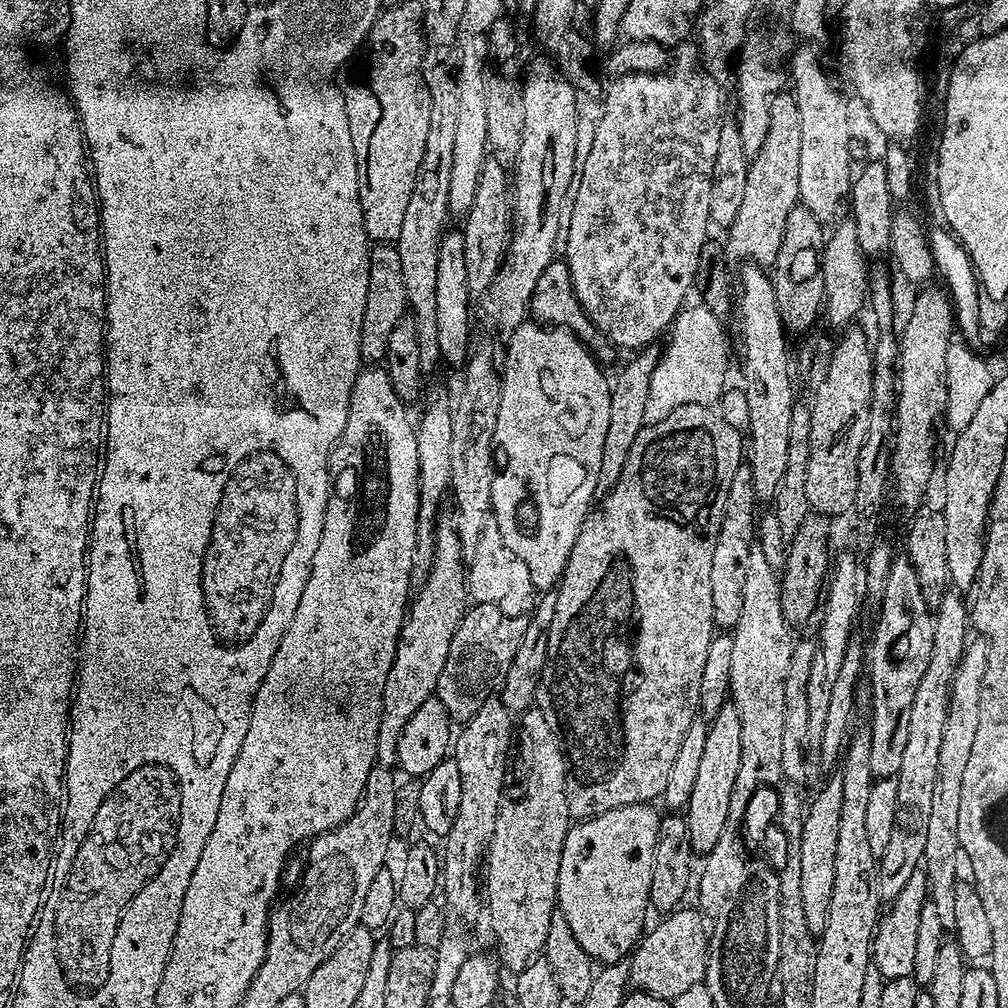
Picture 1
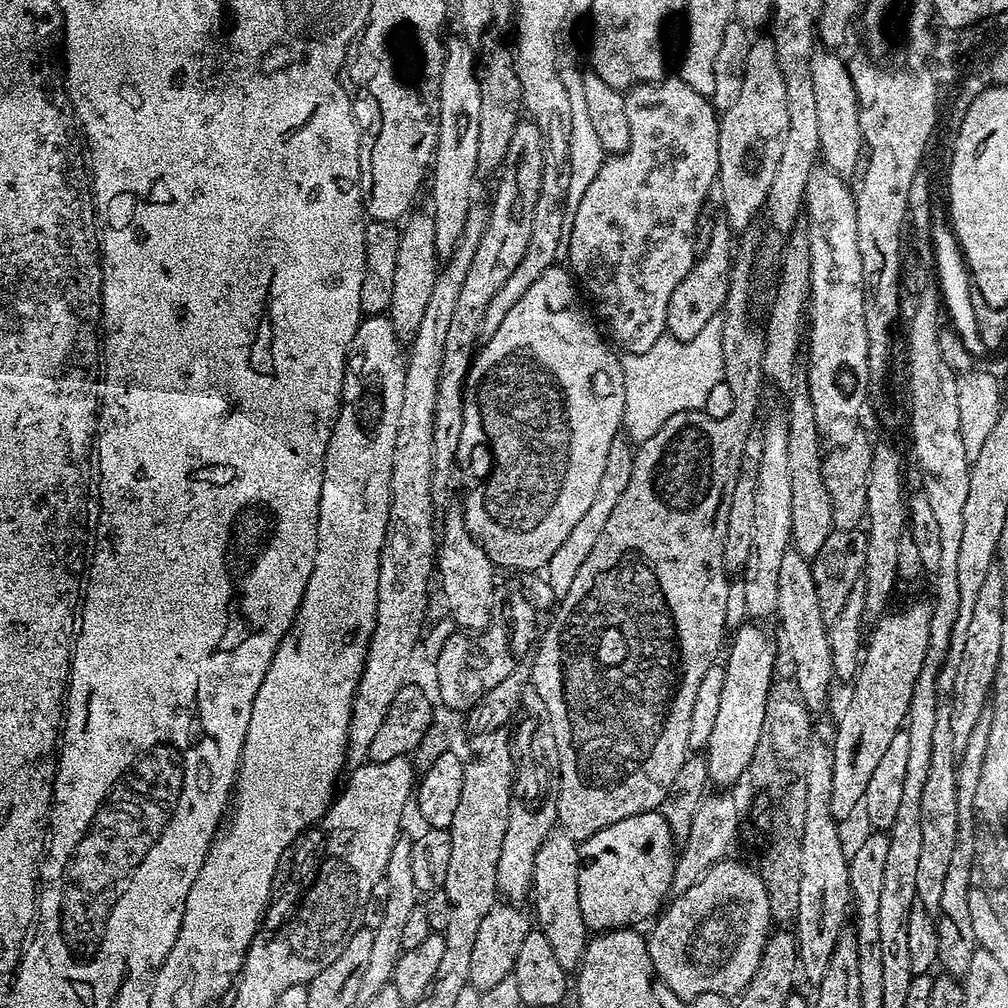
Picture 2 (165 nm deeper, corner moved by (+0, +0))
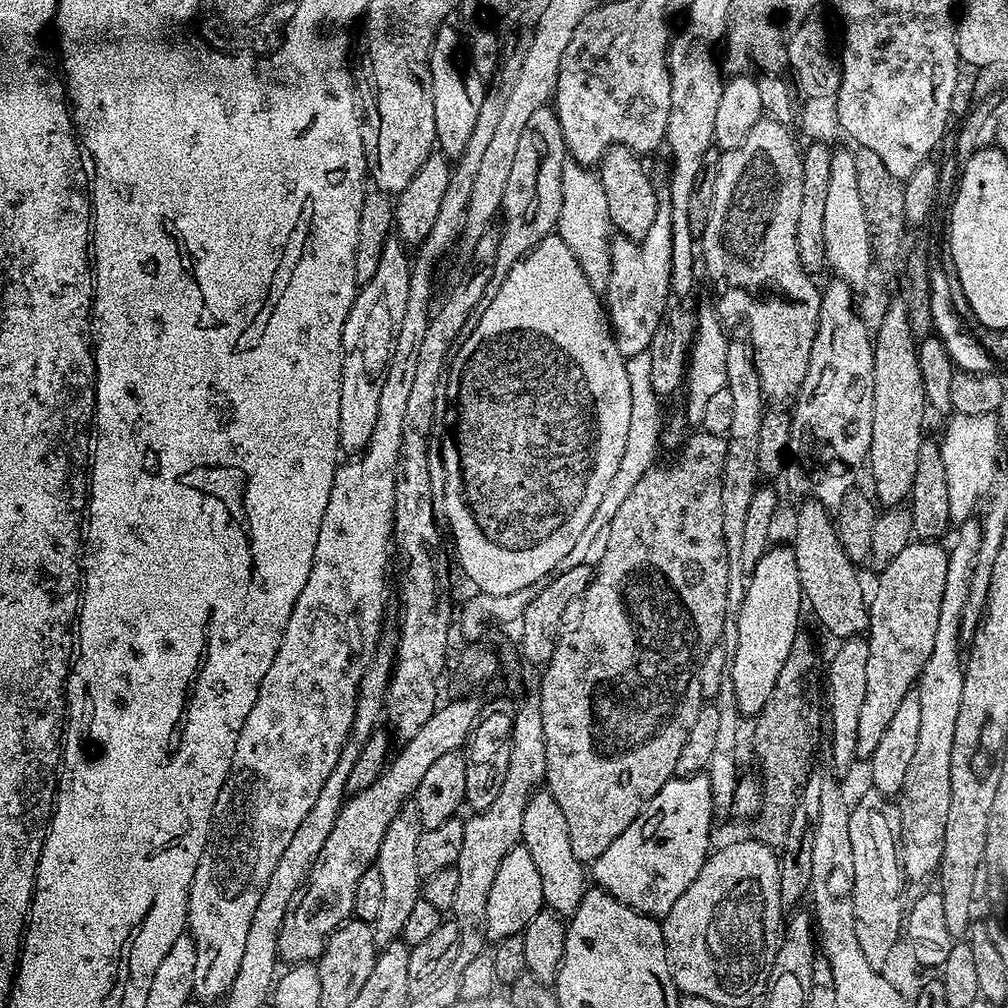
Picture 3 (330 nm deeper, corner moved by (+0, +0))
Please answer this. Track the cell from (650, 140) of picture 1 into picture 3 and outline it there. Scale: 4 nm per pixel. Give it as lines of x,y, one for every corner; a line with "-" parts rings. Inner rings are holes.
667,202
657,203
656,217
643,240
629,240
627,236
617,235
612,241
610,254
610,278
606,293
606,311
608,323
612,325
612,337
618,350
627,358
634,354
647,352
654,338
654,330
658,330
660,321
669,307
670,293
670,250
672,249
672,208

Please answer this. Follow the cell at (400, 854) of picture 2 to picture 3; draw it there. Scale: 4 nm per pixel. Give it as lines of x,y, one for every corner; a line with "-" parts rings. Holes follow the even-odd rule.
409,802
400,807
398,814
394,814
394,822
390,822
386,838
382,838
382,846
374,865
382,874
382,910
374,925
377,949
385,948
390,941
400,939
400,931
402,926
406,926
406,918
411,914
414,902
422,899
422,878
418,874
417,865
418,838
421,831
416,805

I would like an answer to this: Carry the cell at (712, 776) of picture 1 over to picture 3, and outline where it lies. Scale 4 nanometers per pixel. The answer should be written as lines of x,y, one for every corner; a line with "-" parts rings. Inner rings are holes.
791,546
769,547
768,553
757,562
747,577
745,598
740,611
734,616
737,620
737,648
730,658
730,677
741,717
755,718
766,706
766,698
770,698
770,690
774,690
774,682
778,682
778,674
782,674
782,666
790,655
790,646
794,646
794,638
801,631
800,604
802,608
798,562
794,558
794,550

